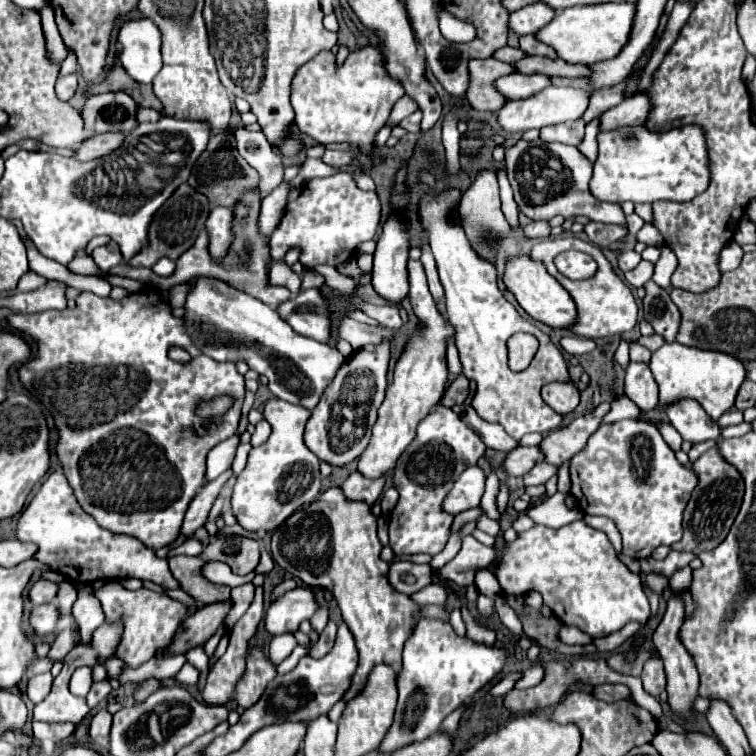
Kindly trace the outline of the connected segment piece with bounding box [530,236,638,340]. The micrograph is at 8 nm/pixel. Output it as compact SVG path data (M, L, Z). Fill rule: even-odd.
M568 236L568 238L554 238L554 240L540 240L536 242L536 246L532 248L530 256L534 260L542 260L548 268L548 272L562 284L562 288L566 288L566 292L572 296L572 300L576 302L576 310L578 310L578 320L574 326L570 326L568 330L576 336L582 336L582 338L606 338L606 336L622 336L624 332L630 332L634 326L636 326L636 320L638 320L638 306L636 306L636 300L630 292L630 288L614 274L610 262L606 260L606 256L602 254L602 250L592 244L592 242L584 242L584 240L578 240L574 236ZM568 248L574 248L574 250L580 250L580 252L586 252L590 254L596 264L598 264L598 270L594 274L594 278L588 278L588 280L570 280L566 278L564 274L560 274L556 270L556 266L552 264L554 256L562 250L568 250Z

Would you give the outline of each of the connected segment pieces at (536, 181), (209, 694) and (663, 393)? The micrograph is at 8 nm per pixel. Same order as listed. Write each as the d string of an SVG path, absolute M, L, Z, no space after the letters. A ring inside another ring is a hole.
M518 140L506 150L506 170L520 212L532 220L550 220L562 214L564 218L588 216L596 222L626 226L626 214L620 204L606 204L590 194L588 182L592 178L592 164L574 146L544 140L532 144Z
M256 588L256 596L250 604L250 608L246 610L246 614L238 620L238 624L234 626L232 634L230 634L230 646L226 650L224 656L220 656L216 660L216 664L212 666L210 674L208 674L208 680L206 680L206 688L202 692L202 698L206 704L218 704L218 706L224 706L228 704L230 700L234 700L234 688L236 688L236 682L242 678L242 672L246 672L246 652L248 652L248 642L250 638L254 636L258 624L262 622L262 616L264 616L264 598L262 598L262 588Z
M678 342L664 344L656 352L652 352L648 366L660 388L660 410L678 400L692 398L706 410L706 414L712 420L718 420L724 412L728 412L734 406L738 388L746 378L744 366L738 364L736 358L726 356L722 352L708 352L700 348L682 346Z

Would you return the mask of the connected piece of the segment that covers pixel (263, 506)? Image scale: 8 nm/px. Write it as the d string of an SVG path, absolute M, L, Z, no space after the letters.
M272 398L264 406L264 418L270 422L272 434L266 444L250 450L248 464L240 472L232 494L232 512L248 532L270 532L278 528L300 506L318 498L322 482L320 460L306 448L302 438L310 410Z

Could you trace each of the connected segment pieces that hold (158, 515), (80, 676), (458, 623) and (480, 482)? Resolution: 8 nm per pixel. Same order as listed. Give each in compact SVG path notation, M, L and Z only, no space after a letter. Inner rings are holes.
M144 284L144 288L146 290L128 294L122 300L82 292L72 310L18 314L8 316L6 322L10 328L26 334L38 348L34 358L18 368L18 376L24 388L54 412L60 434L58 460L80 506L86 508L102 528L130 534L144 546L158 550L170 546L180 536L186 508L204 484L206 454L218 442L236 434L244 402L244 376L238 374L232 362L216 362L200 356L202 352L198 352L198 348L190 344L190 336L186 336L184 320L172 316L172 308L162 292L154 284ZM172 346L184 348L196 358L192 358L190 364L178 364L168 358ZM220 394L234 396L234 408L216 428L198 436L192 432L196 402Z
M90 666L76 668L76 672L72 674L72 680L70 680L70 692L74 696L84 698L90 692L92 684L94 684L94 680L92 680L92 668Z
M454 609L450 612L449 622L459 636L463 637L466 635L466 627L462 620L460 609Z
M470 466L456 480L452 492L444 500L444 510L450 514L458 514L470 508L480 506L480 498L484 494L484 470L480 466Z

